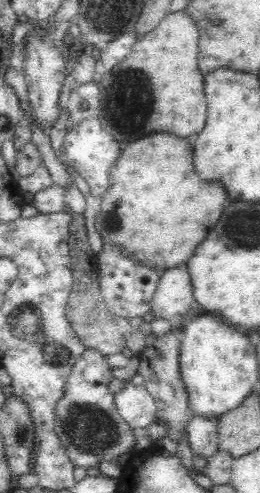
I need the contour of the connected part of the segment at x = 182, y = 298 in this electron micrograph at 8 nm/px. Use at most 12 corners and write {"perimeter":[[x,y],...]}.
{"perimeter":[[186,265],[161,273],[153,319],[184,317],[194,300]]}

